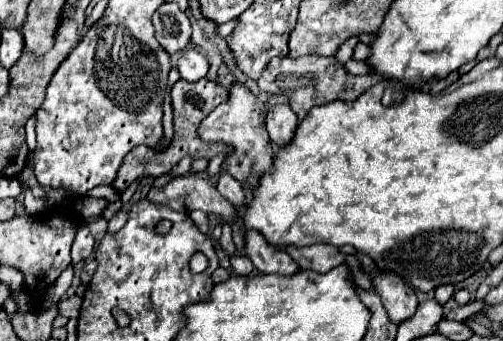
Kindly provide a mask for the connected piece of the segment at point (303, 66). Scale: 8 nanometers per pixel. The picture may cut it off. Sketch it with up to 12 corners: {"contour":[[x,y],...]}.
{"contour":[[335,57],[271,59],[259,89],[311,107],[351,101],[381,75],[351,75]]}

